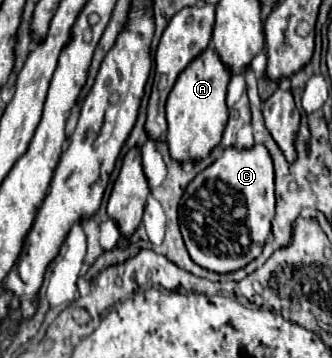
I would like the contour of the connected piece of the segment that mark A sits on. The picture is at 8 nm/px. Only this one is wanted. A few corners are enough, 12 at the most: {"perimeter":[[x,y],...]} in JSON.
{"perimeter":[[209,46],[167,98],[175,160],[205,158],[227,124],[227,68]]}

